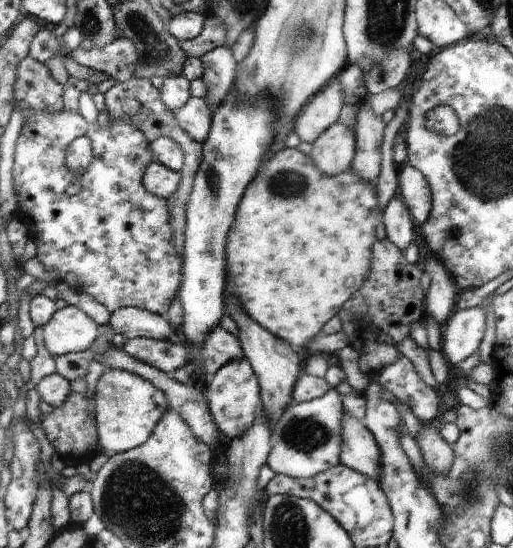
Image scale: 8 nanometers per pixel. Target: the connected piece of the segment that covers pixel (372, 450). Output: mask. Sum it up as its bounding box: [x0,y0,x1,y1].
[340,413,381,482]

